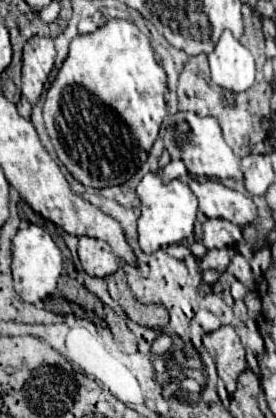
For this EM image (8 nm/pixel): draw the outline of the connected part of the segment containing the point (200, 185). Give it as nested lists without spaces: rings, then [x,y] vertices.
[[[191,179],[191,191],[199,199],[199,209],[211,219],[225,219],[245,229],[257,221],[257,205],[251,197],[245,197],[219,181],[209,179]]]

